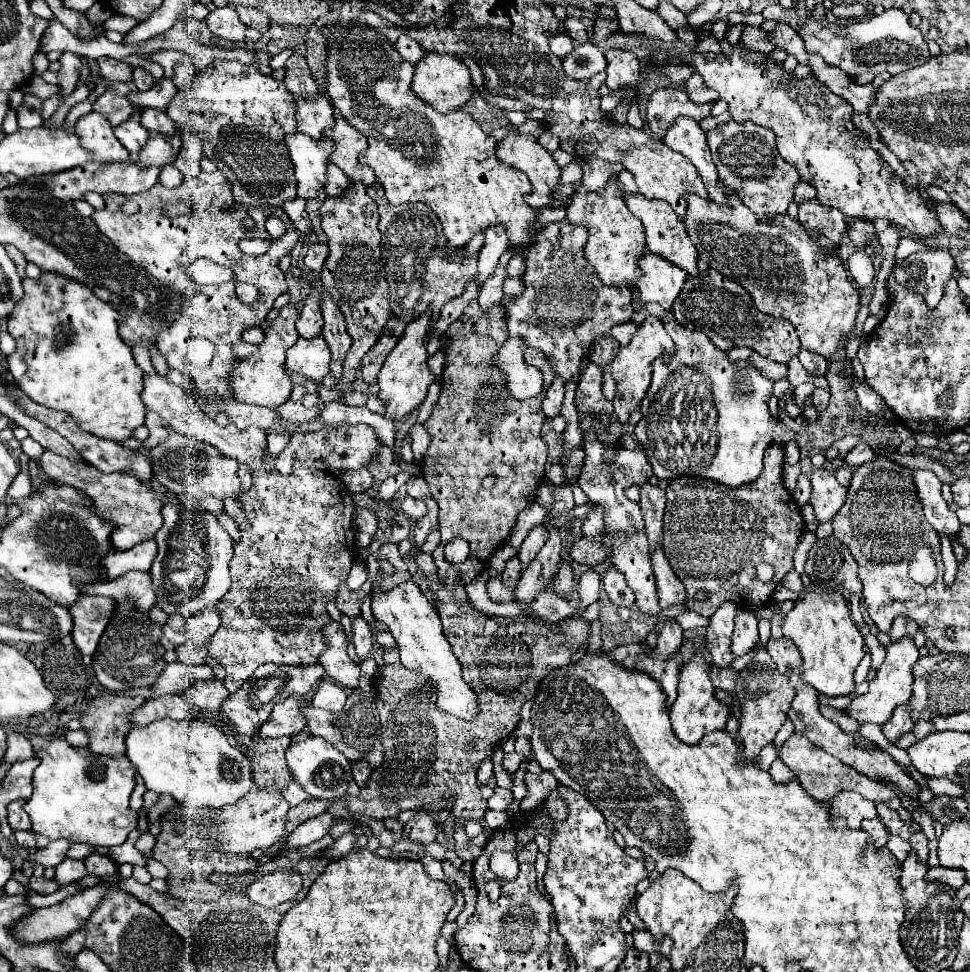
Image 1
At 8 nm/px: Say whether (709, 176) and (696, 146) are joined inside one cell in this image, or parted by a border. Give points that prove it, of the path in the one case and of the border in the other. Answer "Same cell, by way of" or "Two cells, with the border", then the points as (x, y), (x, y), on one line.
Same cell, by way of (705, 168)

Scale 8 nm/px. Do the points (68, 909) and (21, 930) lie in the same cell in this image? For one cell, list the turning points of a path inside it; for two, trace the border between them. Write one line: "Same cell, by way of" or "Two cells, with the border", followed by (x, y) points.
Same cell, by way of (44, 919)

